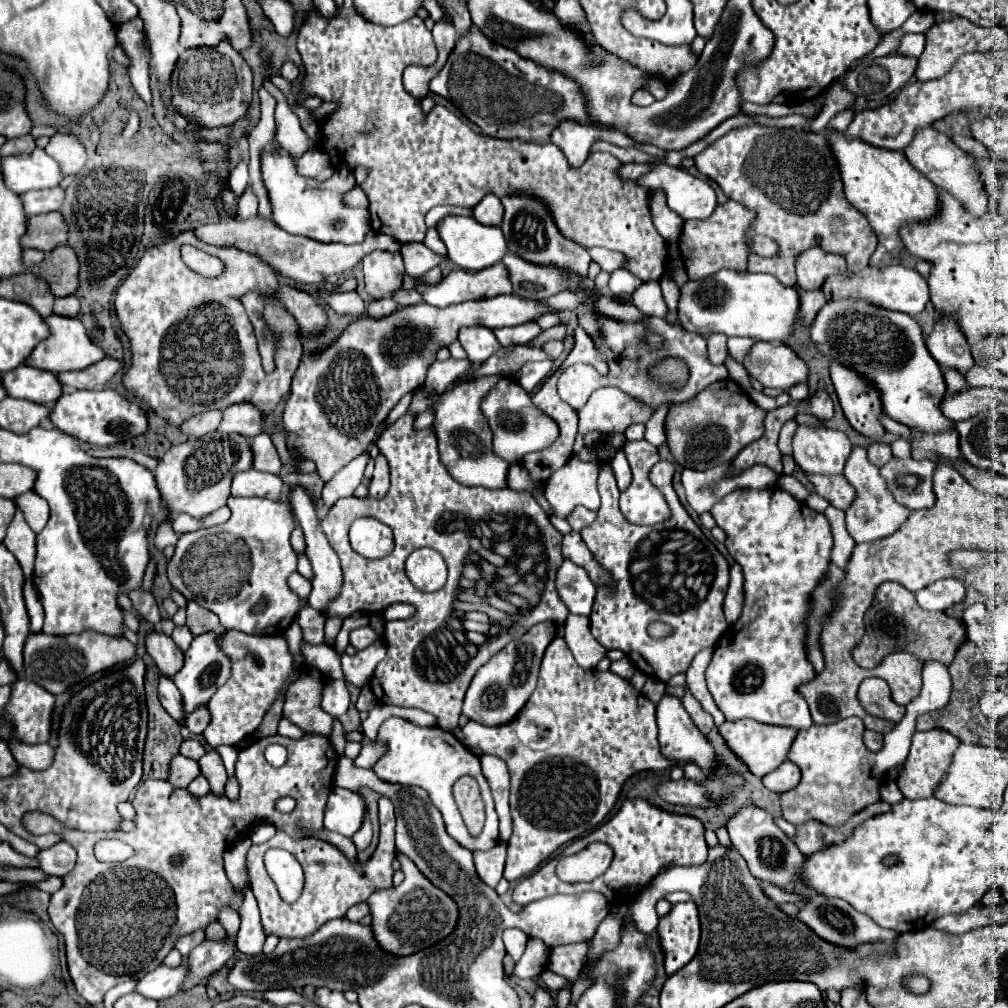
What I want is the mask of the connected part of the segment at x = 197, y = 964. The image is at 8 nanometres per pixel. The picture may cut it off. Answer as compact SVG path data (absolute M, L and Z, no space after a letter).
M228 936L224 940L206 938L200 946L196 946L190 952L190 980L182 986L182 990L190 992L194 988L194 982L208 976L212 970L222 968L234 952L236 952L236 942L230 942Z

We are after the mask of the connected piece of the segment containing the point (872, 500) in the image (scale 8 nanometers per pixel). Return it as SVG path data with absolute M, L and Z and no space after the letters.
M852 446L852 454L848 456L848 462L844 466L844 476L846 480L856 488L858 492L858 498L854 500L854 504L846 510L846 526L848 526L848 532L850 536L856 540L856 542L872 542L872 540L878 540L878 538L884 538L884 536L890 536L894 534L908 518L908 508L900 506L894 496L890 494L890 490L886 488L886 482L884 478L880 476L878 468L872 466L868 462L868 456L866 456L866 448L862 446Z

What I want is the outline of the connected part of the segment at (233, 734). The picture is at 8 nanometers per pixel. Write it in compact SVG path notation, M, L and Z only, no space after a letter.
M228 630L220 644L232 658L232 678L220 690L216 690L208 702L212 722L204 730L204 738L214 748L222 744L236 746L240 740L252 736L264 714L280 696L284 682L294 682L300 676L300 670L294 666L294 656L282 636L248 636Z

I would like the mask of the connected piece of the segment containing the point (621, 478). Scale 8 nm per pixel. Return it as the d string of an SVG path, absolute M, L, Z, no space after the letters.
M620 448L620 450L616 452L616 456L612 458L610 466L612 466L612 472L614 472L614 476L616 476L616 482L618 482L620 492L624 492L624 490L630 486L632 474L630 474L630 466L628 466L628 460L624 458L622 448Z

